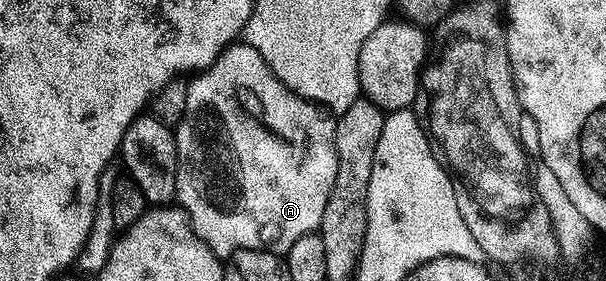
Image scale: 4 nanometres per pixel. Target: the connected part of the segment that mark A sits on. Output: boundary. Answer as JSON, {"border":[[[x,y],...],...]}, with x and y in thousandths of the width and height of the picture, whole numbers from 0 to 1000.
{"border":[[[389,149],[376,164],[343,242],[333,246],[327,263],[317,267],[310,295],[310,359],[305,399],[287,459],[289,502],[295,562],[289,601],[292,605],[292,701],[294,737],[309,751],[315,779],[318,819],[338,875],[351,890],[351,904],[363,918],[383,911],[394,883],[439,883],[455,904],[472,904],[477,875],[490,861],[490,847],[512,840],[521,822],[536,762],[536,719],[543,719],[543,690],[550,676],[550,648],[556,633],[556,534],[553,530],[553,434],[554,416],[541,406],[528,374],[515,370],[512,356],[493,342],[477,320],[450,263],[450,249],[406,149]]]}

